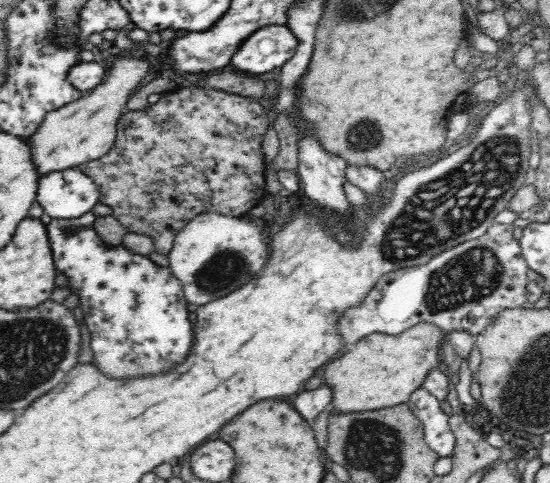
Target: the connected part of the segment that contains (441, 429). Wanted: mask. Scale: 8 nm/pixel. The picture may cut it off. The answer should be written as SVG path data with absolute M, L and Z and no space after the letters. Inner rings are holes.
M420 386L410 394L407 403L422 422L426 444L440 457L451 456L455 436L450 429L450 417L440 409L440 400Z

